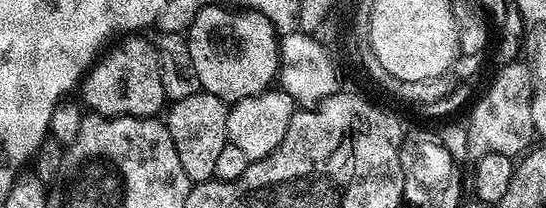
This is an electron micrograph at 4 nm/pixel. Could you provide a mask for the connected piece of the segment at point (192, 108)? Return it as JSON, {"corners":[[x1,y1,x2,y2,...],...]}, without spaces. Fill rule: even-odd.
{"corners":[[199,92,192,96,184,96,184,100,179,102,171,101,165,111,164,121,172,136,172,144,176,144,176,156,180,156,180,165,191,183,211,181,216,172,216,160,228,141,228,104,216,96]]}

